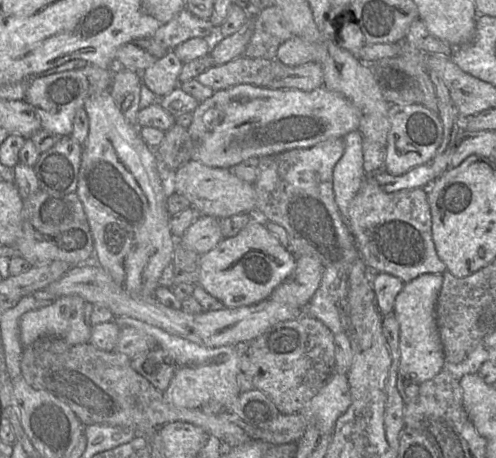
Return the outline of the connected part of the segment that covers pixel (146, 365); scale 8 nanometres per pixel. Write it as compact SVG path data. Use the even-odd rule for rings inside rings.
M159 346L137 354L130 365L160 392L165 391L176 371L173 359Z

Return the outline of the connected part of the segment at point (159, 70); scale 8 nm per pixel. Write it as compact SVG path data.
M169 51L141 73L142 83L161 98L178 86L183 64L173 51Z

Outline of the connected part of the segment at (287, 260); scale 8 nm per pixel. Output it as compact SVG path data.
M252 216L238 234L223 239L212 250L200 255L197 284L227 308L250 306L267 299L292 273L296 261L296 257L268 231L262 219Z

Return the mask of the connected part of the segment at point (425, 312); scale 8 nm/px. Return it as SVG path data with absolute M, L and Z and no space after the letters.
M423 274L405 284L394 305L399 324L399 371L418 385L434 378L446 363L436 321L437 299L443 281L443 274Z

